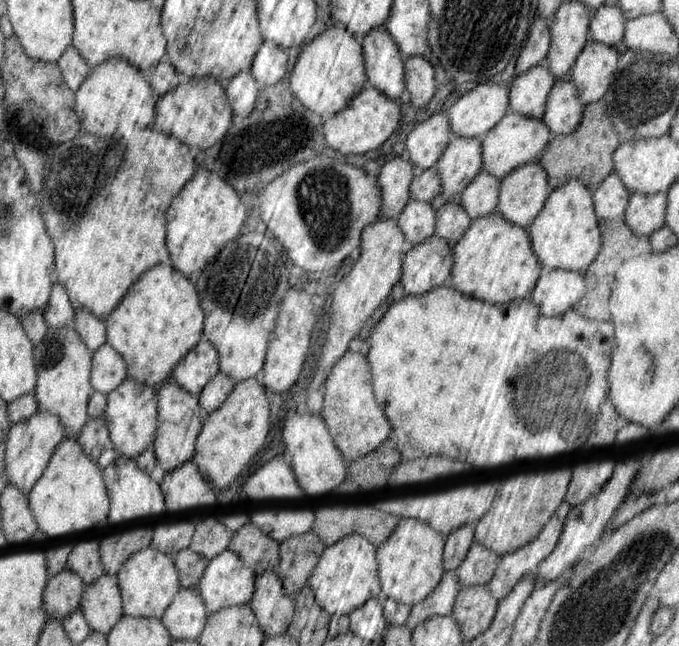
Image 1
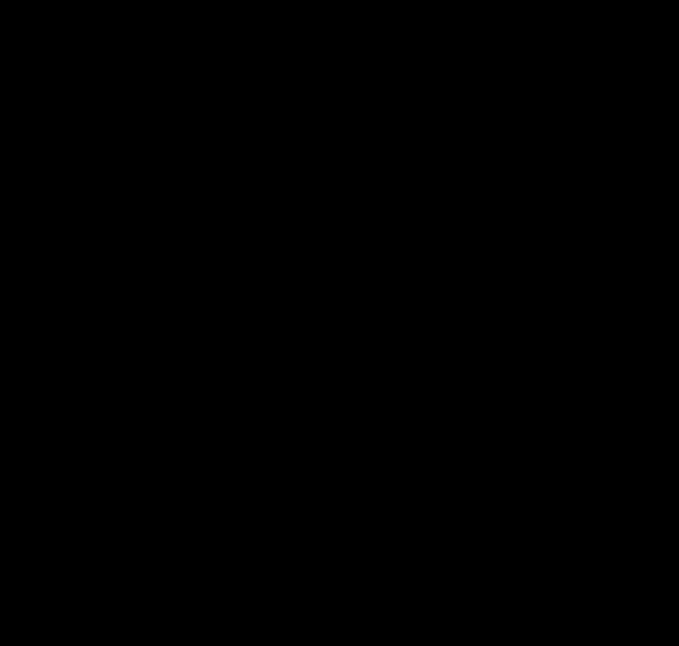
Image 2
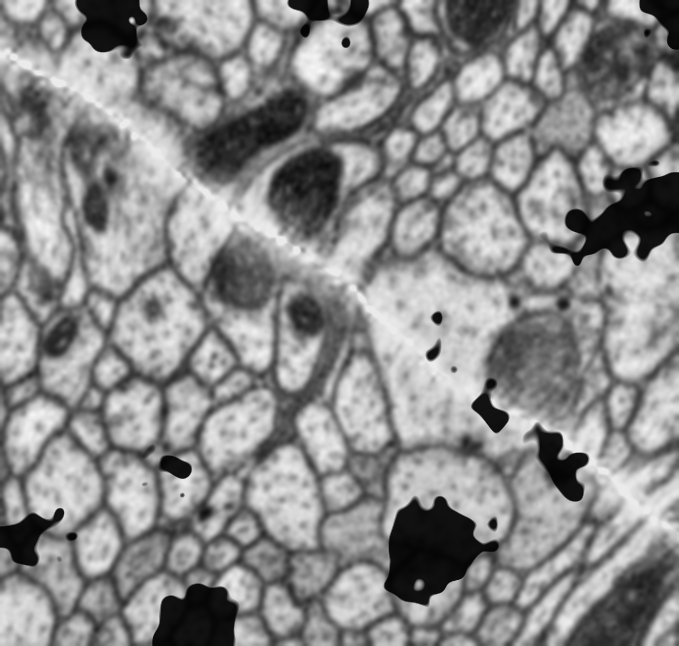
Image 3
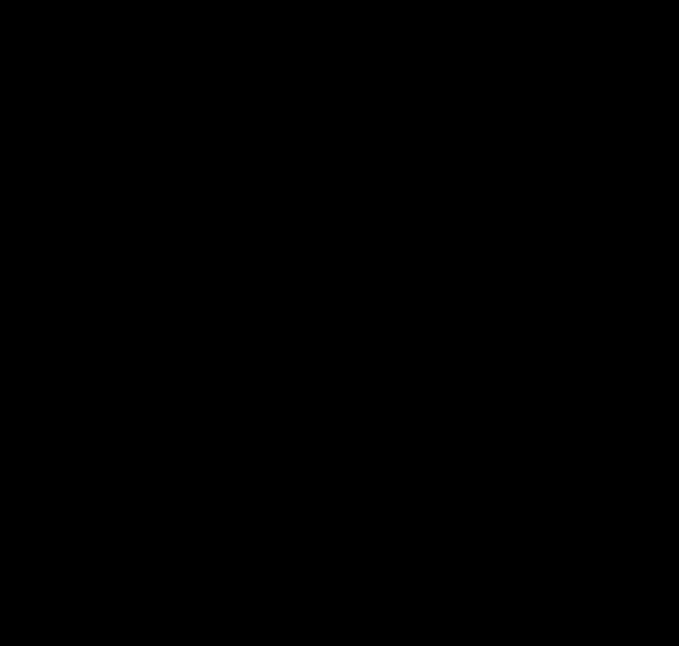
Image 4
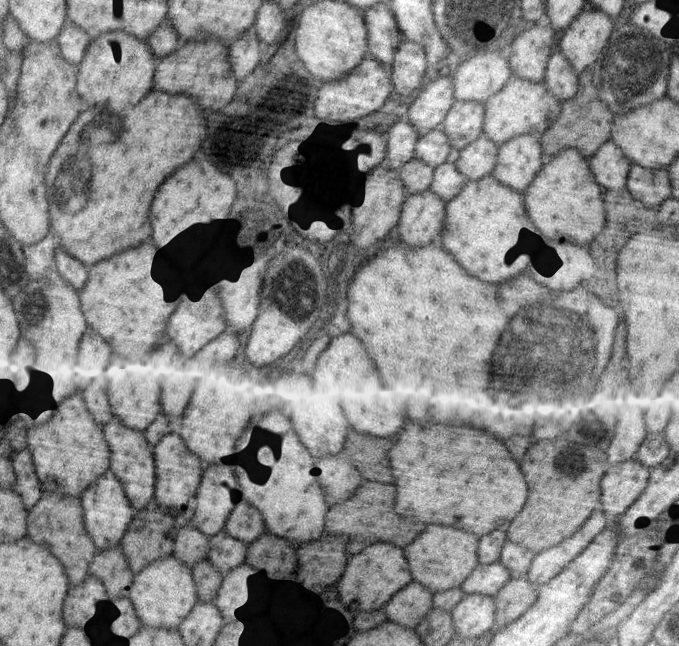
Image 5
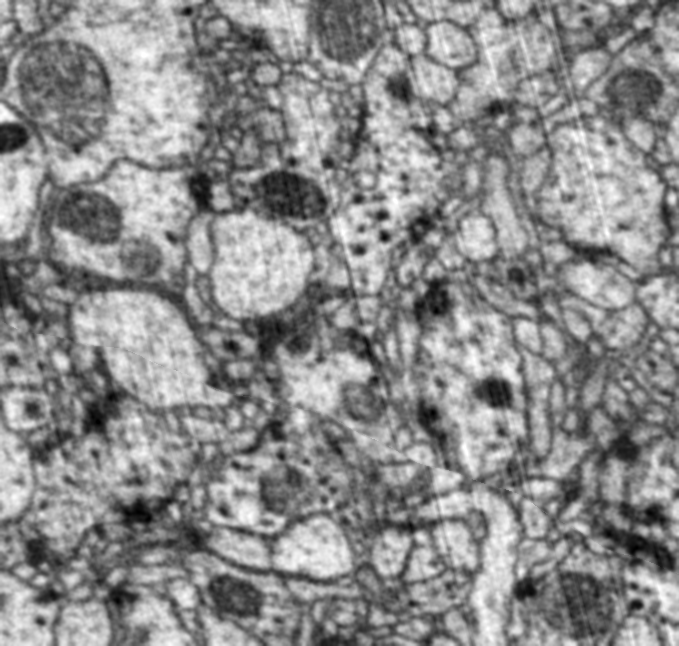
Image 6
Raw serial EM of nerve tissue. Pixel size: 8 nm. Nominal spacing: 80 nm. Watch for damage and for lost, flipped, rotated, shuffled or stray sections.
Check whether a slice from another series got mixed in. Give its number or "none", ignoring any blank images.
6

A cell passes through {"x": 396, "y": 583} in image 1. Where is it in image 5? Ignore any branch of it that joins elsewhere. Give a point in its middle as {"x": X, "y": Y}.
{"x": 441, "y": 558}

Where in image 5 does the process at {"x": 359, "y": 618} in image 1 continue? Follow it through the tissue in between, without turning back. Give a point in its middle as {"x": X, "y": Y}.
{"x": 408, "y": 607}

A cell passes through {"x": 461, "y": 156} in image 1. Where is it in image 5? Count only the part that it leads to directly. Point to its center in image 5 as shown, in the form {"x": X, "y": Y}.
{"x": 463, "y": 124}

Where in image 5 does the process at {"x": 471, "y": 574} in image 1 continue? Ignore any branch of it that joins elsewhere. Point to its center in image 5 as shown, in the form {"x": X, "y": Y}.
{"x": 516, "y": 559}

